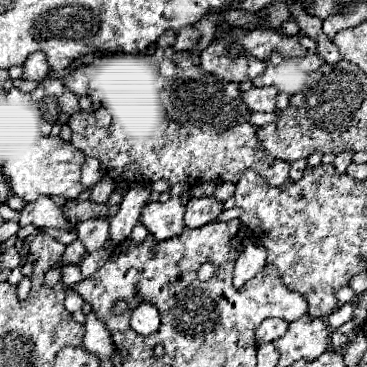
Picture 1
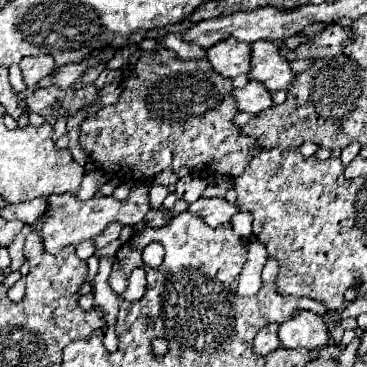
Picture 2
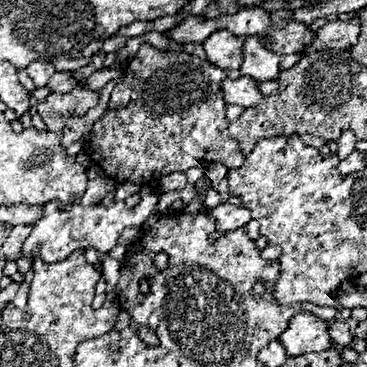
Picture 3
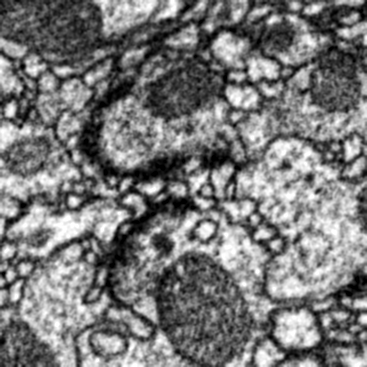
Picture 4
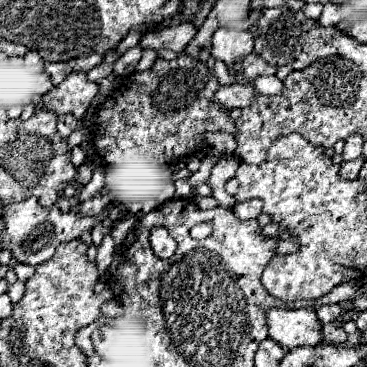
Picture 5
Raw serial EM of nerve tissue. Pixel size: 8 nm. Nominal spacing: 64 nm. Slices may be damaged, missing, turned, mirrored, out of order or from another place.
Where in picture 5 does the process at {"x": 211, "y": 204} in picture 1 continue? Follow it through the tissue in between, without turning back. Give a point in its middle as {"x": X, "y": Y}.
{"x": 253, "y": 209}

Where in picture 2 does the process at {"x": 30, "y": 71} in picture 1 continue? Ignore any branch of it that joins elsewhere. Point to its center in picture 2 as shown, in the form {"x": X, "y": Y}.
{"x": 34, "y": 68}

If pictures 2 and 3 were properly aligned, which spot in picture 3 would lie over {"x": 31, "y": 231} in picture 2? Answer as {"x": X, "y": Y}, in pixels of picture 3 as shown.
{"x": 37, "y": 237}

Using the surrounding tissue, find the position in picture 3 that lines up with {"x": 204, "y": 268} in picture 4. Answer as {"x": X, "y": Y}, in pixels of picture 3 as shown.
{"x": 210, "y": 274}

